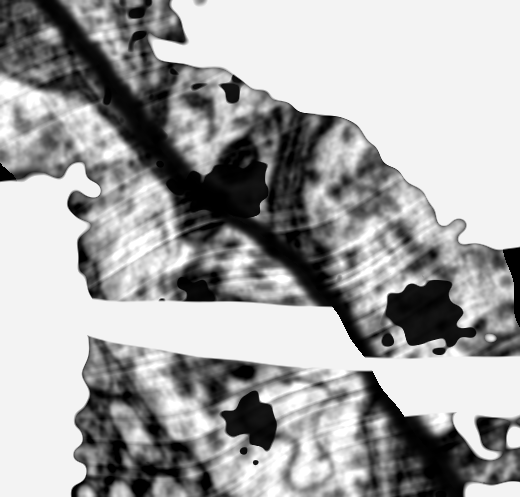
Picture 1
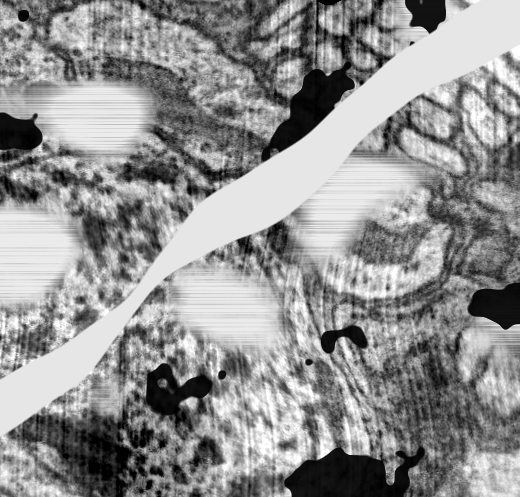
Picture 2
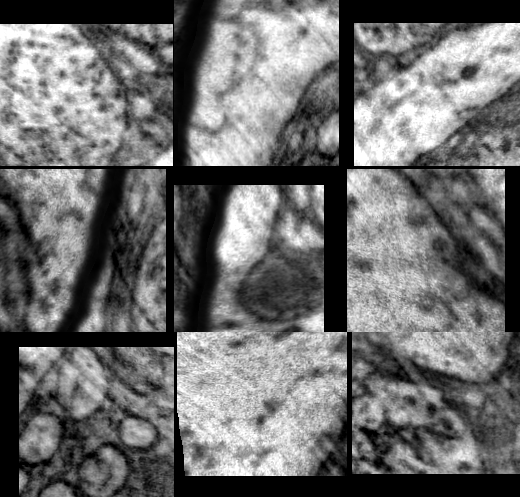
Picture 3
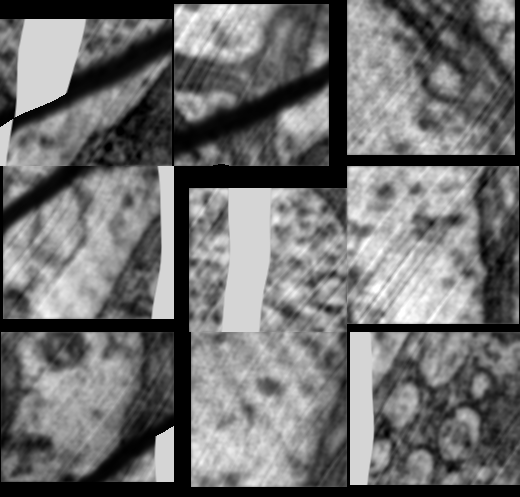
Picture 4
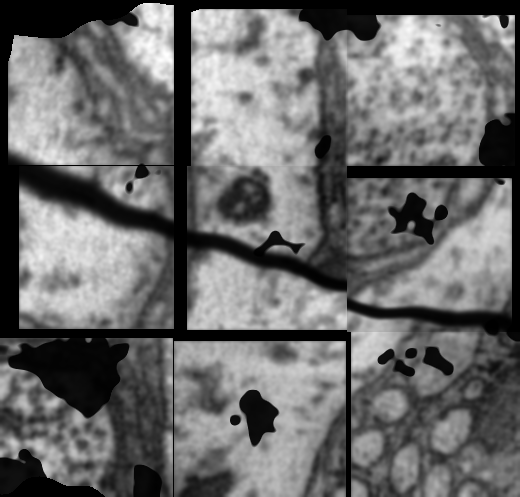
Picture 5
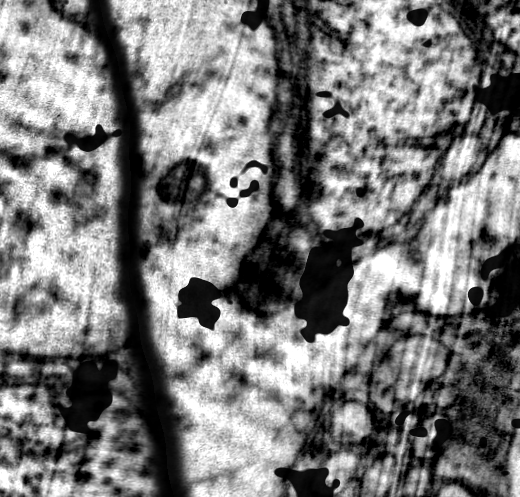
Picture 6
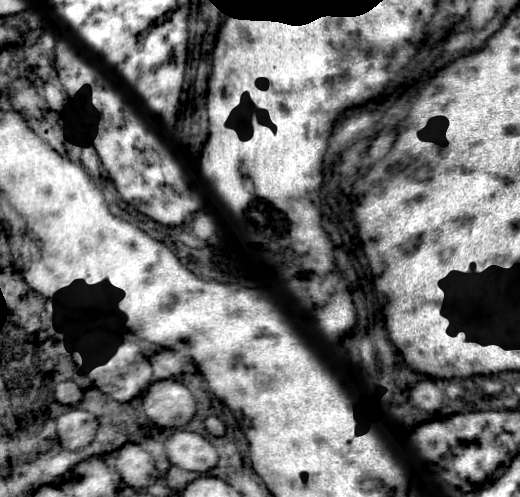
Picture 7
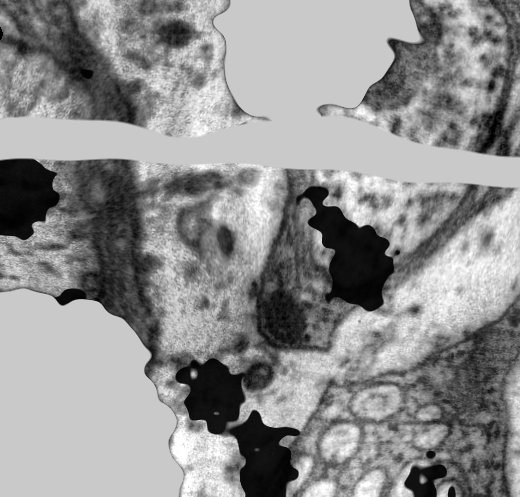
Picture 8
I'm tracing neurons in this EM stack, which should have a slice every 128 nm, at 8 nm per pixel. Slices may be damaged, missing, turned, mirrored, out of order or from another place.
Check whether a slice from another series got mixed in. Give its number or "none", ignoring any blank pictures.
2

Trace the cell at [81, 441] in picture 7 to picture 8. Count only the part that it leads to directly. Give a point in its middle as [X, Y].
[429, 437]

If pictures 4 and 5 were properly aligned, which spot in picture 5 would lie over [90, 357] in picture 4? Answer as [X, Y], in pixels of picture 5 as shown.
[277, 215]

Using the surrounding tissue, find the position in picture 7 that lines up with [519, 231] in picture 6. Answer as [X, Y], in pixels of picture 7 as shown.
[7, 213]

